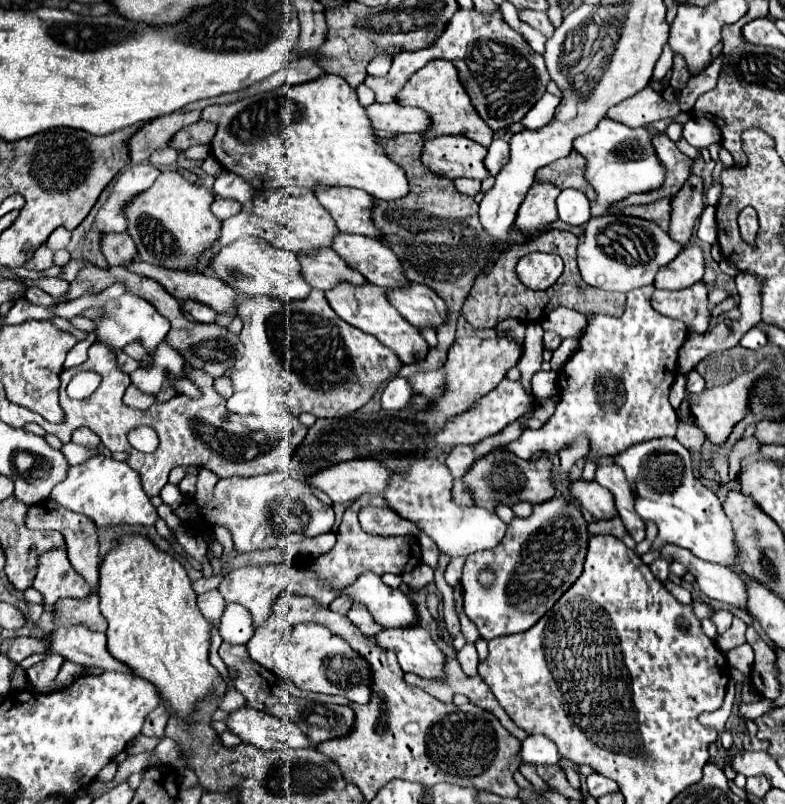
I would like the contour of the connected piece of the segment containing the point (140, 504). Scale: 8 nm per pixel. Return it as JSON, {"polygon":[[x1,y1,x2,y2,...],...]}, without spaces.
{"polygon":[[96,455,82,465,70,467,66,481,62,481,52,489,50,499,70,511,90,517,94,525,102,529,110,529,118,525,152,527,156,525,158,519,156,509,152,507,150,499,142,491,138,473,132,471,126,463,114,461,112,457,106,455]]}

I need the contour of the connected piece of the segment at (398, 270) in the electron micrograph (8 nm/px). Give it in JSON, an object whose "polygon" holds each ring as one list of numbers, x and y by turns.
{"polygon":[[340,233,332,249,356,271,360,271,372,285,396,289,408,287,410,281,404,277,404,269,398,257,388,249,382,241,362,237,362,235,348,235]]}

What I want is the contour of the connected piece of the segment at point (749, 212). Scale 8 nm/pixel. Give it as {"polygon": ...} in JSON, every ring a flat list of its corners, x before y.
{"polygon":[[746,207,740,217,738,217,738,225,741,233,741,237,744,237,746,243,754,243,754,237,756,237,756,231,758,231,758,217,756,217,756,211,752,207]]}

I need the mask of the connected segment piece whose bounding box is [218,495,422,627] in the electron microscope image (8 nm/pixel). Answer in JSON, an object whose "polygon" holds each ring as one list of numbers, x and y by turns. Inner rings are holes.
{"polygon":[[364,495,358,501,354,501,342,517,342,523,340,523,338,533,336,533,336,537,338,537,336,545,326,555,320,555,314,561,310,561,308,567,300,569,300,567,294,567,290,563,240,567,222,579,218,591,222,593,222,597,228,603,232,601,232,603,244,605,252,613,254,627,260,627,268,619,268,615,272,613,272,603,276,601,276,597,284,589,290,589,298,595,316,597,316,601,320,605,330,605,340,595,342,589,346,589,348,585,352,585,352,581,356,581,356,577,360,573,372,571,376,575,382,575,382,573,408,573,408,571,412,571,422,561,418,539,414,539,414,537,376,537,376,535,368,535,362,531,362,527,358,523,358,511,366,505,376,505,376,499,380,499,380,497]]}

